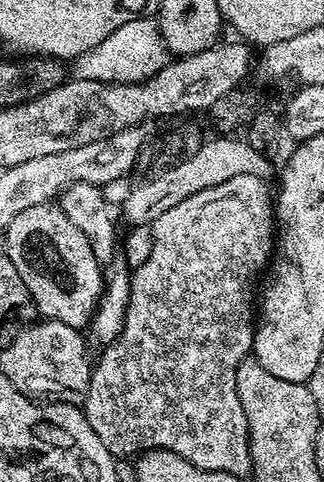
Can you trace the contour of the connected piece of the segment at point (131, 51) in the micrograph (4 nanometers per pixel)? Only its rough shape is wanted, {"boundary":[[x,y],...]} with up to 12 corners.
{"boundary":[[154,19],[74,61],[78,79],[136,84],[169,63]]}

